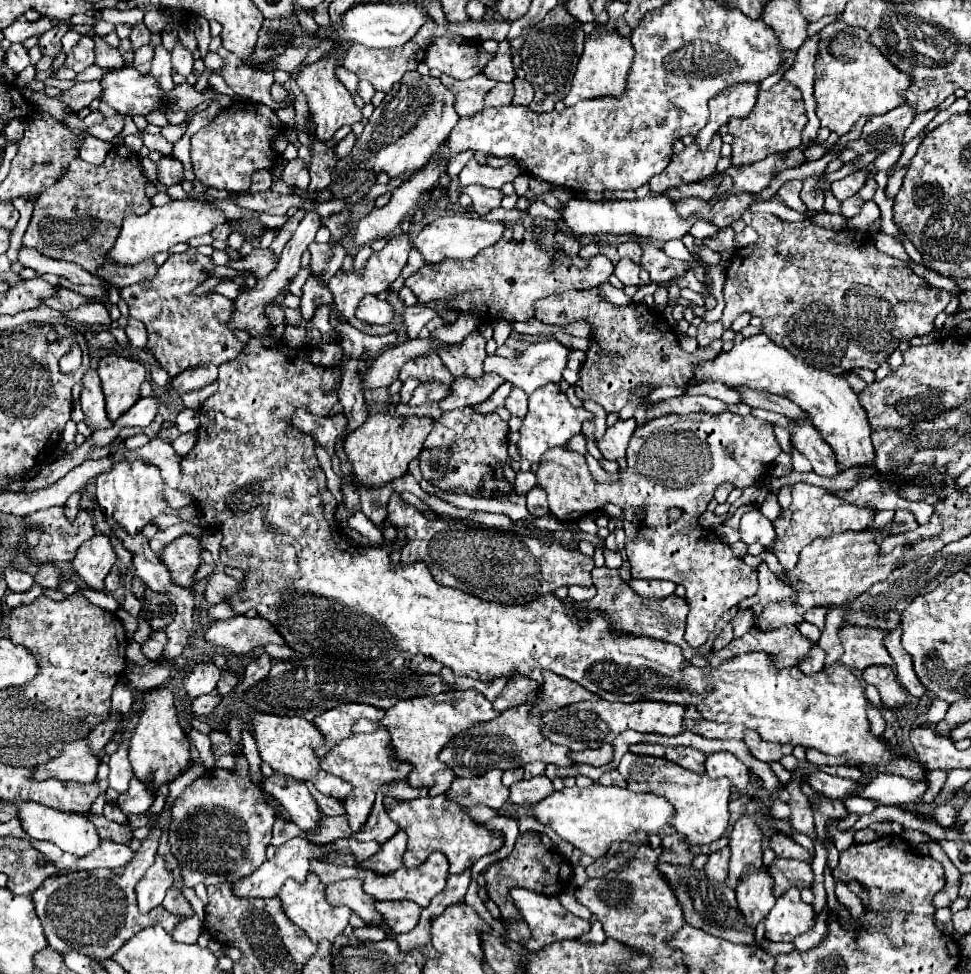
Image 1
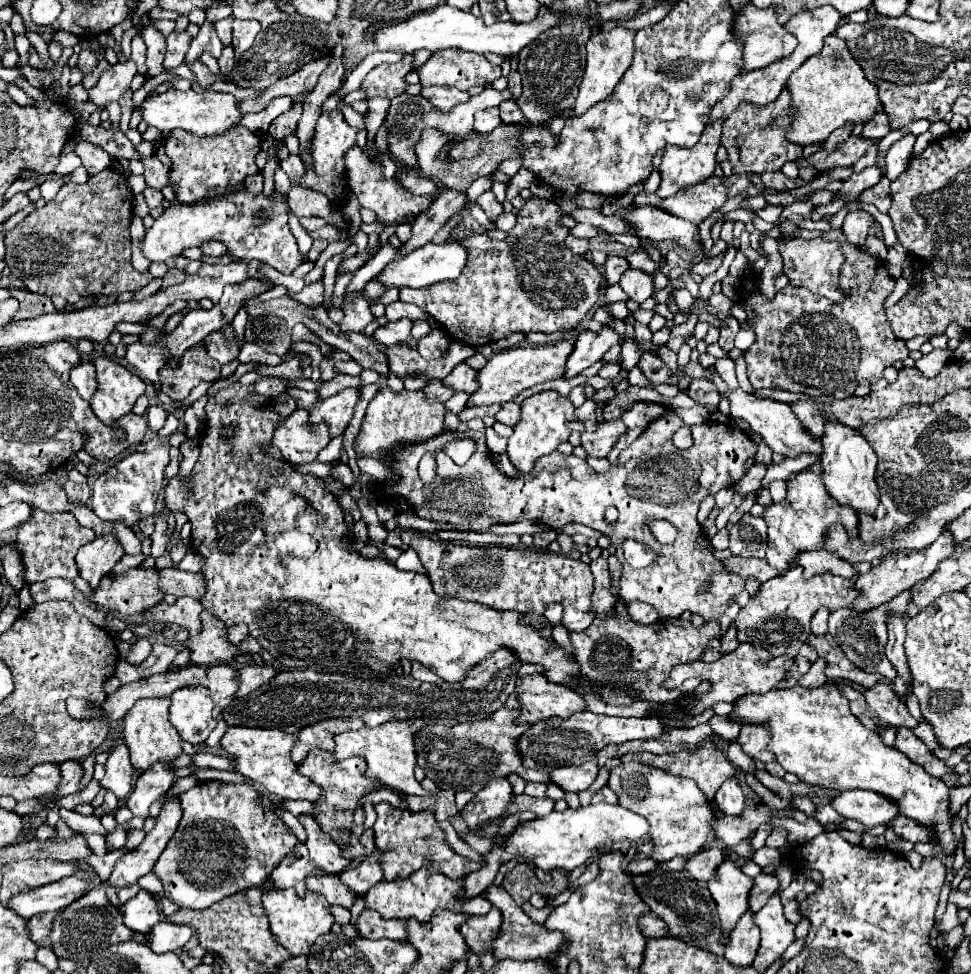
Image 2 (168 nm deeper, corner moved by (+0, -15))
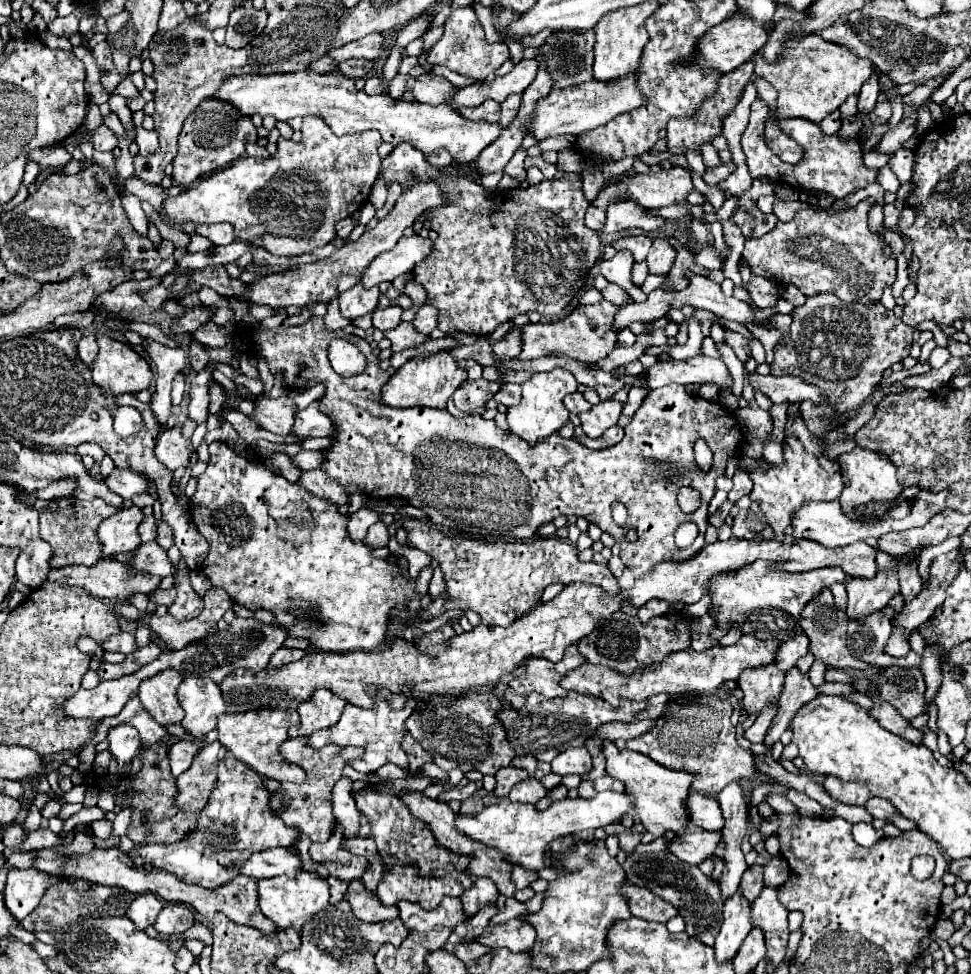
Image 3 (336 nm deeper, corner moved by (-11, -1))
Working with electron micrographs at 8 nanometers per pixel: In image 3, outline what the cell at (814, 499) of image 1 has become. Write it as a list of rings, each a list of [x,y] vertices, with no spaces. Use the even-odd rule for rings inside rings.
[[[796,418],[792,424],[790,436],[786,438],[784,460],[784,468],[772,466],[768,472],[750,470],[750,476],[754,480],[750,498],[762,502],[762,512],[766,514],[768,524],[774,528],[778,542],[784,540],[784,530],[792,526],[792,516],[800,506],[814,500],[836,500],[840,496],[840,490],[844,488],[840,466],[824,454],[818,438],[814,438],[802,418]]]

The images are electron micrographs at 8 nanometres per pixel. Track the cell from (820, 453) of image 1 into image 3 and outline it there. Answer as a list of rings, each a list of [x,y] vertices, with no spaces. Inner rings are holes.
[[[696,356],[696,358],[682,360],[682,362],[672,360],[672,362],[654,364],[648,370],[648,386],[646,388],[654,390],[654,388],[660,388],[660,386],[668,386],[668,384],[708,384],[708,382],[714,382],[716,386],[724,386],[724,384],[734,384],[734,378],[720,358]]]

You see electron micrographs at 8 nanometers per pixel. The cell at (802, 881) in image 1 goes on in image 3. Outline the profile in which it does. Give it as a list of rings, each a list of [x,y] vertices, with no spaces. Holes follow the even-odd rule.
[[[760,864],[750,866],[750,868],[744,872],[744,876],[742,876],[740,888],[742,888],[744,896],[746,896],[750,902],[756,900],[758,894],[762,892],[762,888],[764,888],[764,866],[760,866]]]

